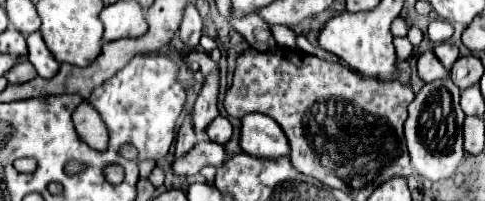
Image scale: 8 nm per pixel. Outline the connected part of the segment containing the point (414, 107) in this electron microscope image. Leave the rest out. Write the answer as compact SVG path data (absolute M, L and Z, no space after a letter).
M447 77L427 83L409 105L409 119L405 121L405 139L415 171L431 181L447 179L455 173L463 159L463 119L459 107L459 87Z

